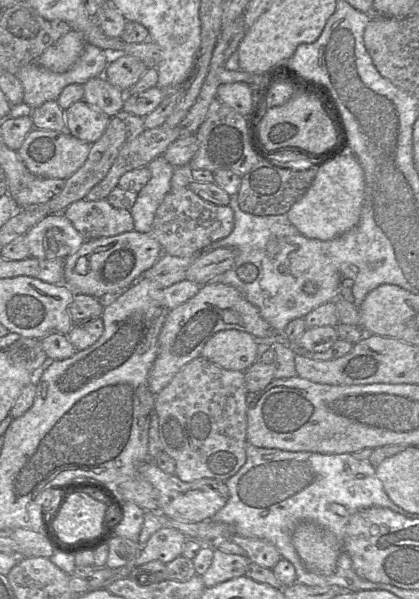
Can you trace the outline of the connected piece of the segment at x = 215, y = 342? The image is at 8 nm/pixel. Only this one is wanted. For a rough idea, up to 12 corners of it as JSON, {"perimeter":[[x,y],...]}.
{"perimeter":[[252,334],[212,335],[201,355],[224,369],[245,371],[256,360]]}

